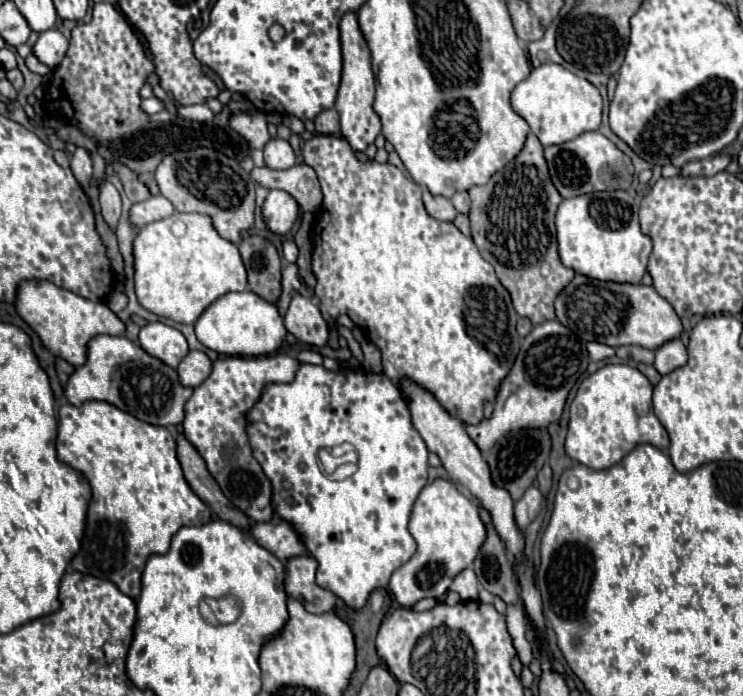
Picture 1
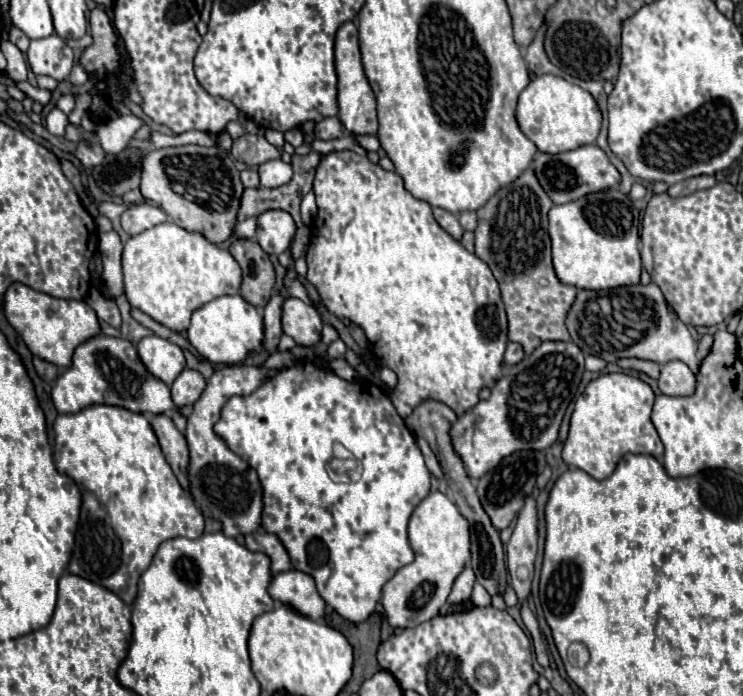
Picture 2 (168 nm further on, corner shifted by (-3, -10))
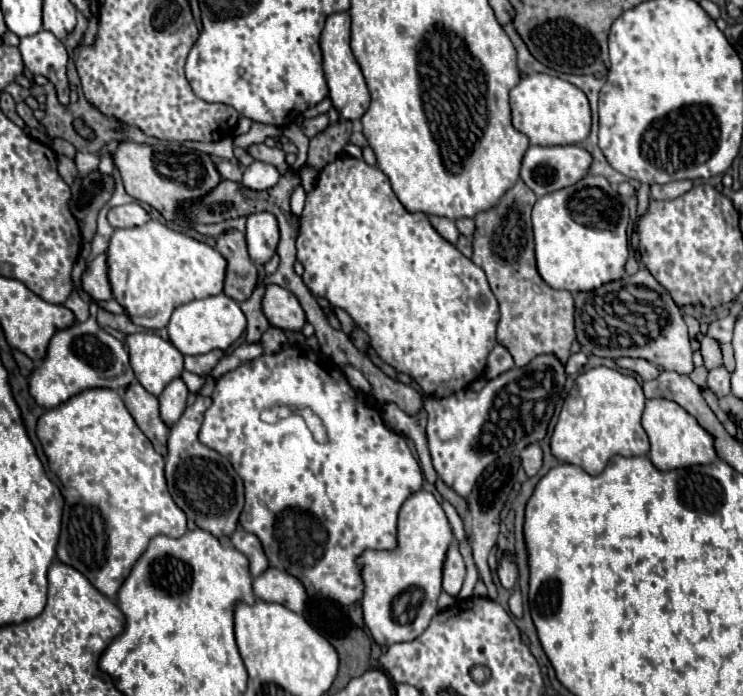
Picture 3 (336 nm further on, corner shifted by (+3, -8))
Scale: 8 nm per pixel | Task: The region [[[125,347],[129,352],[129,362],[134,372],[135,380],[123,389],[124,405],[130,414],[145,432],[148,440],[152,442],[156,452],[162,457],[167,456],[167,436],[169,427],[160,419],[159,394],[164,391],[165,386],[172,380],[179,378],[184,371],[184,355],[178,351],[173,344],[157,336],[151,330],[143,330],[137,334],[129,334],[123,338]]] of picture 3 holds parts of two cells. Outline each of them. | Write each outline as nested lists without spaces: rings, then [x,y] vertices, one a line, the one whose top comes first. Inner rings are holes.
[[[153,331],[129,334],[123,340],[135,380],[150,394],[159,396],[168,383],[182,375],[184,355]]]
[[[138,380],[129,384],[122,393],[124,405],[132,414],[140,430],[145,432],[158,454],[162,457],[167,456],[169,427],[160,419],[158,397],[150,394]]]

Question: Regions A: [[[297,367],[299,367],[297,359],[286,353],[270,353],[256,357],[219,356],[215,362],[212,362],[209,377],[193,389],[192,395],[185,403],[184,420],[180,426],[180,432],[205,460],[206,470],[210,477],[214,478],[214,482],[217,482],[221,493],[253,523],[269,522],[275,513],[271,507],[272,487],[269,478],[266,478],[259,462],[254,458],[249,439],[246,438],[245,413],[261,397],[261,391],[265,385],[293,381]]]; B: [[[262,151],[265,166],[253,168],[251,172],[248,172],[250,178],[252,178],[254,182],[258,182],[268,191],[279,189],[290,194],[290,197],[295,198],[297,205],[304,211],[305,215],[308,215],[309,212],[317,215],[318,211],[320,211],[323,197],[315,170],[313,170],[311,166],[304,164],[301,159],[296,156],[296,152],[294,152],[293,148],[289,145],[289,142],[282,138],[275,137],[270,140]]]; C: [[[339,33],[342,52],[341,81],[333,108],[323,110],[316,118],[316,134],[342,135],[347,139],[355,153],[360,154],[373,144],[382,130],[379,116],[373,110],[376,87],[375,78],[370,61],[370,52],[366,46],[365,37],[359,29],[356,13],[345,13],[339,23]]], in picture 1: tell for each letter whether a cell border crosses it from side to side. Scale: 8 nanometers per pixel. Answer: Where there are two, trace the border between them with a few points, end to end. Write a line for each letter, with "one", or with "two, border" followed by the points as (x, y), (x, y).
A: one
B: two, border (300, 159), (285, 169), (270, 169), (265, 166)
C: two, border (334, 106), (339, 117), (340, 134)

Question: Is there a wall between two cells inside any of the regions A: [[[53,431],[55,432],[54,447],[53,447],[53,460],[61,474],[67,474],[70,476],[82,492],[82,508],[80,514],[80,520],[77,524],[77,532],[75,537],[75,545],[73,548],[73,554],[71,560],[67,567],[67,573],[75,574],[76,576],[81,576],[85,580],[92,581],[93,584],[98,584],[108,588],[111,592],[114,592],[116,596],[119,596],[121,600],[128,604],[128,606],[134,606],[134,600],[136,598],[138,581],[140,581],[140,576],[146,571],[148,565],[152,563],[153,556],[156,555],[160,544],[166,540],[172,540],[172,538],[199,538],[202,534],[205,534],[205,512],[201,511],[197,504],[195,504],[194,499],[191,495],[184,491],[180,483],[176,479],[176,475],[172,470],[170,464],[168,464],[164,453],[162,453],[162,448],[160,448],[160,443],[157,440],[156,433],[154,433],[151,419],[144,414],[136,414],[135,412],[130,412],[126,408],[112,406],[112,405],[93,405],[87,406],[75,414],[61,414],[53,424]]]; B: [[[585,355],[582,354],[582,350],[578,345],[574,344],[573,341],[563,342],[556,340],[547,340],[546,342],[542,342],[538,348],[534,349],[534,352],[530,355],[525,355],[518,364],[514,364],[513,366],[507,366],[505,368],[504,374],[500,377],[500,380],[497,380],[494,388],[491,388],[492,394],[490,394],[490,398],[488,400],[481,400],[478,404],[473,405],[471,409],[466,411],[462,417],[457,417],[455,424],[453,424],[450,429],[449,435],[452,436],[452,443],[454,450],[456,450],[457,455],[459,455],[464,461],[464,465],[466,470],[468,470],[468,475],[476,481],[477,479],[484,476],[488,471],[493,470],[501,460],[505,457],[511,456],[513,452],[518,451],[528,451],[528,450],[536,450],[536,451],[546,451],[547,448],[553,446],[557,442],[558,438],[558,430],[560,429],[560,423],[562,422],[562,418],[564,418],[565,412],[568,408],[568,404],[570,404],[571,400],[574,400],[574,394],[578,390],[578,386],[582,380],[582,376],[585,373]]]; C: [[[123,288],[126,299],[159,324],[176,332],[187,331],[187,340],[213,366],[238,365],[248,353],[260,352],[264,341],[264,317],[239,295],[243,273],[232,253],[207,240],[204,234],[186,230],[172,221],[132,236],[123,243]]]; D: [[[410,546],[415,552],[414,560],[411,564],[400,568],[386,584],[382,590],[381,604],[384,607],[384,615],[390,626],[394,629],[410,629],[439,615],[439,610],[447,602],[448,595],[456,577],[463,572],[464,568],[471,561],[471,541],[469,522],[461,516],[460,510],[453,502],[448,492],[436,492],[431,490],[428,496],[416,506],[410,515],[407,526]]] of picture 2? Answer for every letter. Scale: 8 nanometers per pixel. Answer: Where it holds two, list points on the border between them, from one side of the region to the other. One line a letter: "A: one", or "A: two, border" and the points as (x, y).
A: one
B: one
C: two, border (238, 294), (220, 295), (204, 303), (191, 315), (187, 331)
D: one

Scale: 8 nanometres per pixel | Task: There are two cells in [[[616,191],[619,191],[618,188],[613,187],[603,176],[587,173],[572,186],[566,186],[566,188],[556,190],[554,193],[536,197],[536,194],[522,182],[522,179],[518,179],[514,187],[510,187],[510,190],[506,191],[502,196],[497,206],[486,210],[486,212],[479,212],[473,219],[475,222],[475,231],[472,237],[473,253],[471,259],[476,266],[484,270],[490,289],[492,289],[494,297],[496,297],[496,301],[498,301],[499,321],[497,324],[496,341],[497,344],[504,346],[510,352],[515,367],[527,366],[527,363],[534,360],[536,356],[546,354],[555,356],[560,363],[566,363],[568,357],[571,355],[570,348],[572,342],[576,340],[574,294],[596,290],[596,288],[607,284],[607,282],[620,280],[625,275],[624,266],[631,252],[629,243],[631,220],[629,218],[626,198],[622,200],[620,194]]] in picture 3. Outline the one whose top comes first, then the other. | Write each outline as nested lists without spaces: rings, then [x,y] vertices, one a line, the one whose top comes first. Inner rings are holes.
[[[587,173],[572,186],[537,197],[531,212],[536,268],[542,280],[553,290],[565,289],[573,294],[590,292],[625,275],[624,266],[631,252],[631,220],[626,198],[622,200],[616,191],[619,191],[618,188],[603,176]]]
[[[522,179],[490,210],[473,219],[472,262],[486,274],[499,304],[496,341],[510,352],[515,367],[527,366],[538,355],[550,354],[560,363],[570,357],[575,339],[575,297],[571,292],[553,290],[536,268],[531,212],[537,197]]]

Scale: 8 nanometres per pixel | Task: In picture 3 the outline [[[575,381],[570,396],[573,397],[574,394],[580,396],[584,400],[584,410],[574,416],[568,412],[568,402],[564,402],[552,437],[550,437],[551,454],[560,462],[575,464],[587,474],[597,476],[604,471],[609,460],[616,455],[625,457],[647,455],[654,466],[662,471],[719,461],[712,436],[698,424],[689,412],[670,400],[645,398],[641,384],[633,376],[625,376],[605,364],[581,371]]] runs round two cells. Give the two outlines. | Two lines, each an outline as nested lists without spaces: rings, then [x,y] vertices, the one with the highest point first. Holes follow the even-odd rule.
[[[606,364],[581,371],[575,381],[570,396],[580,396],[584,410],[574,416],[568,412],[568,402],[564,402],[550,437],[551,454],[560,462],[580,466],[592,476],[603,472],[613,456],[648,455],[650,441],[641,424],[647,398],[641,384],[633,376],[625,376]]]
[[[663,398],[647,399],[641,424],[650,441],[647,456],[658,470],[675,470],[719,461],[712,436],[676,402]]]

